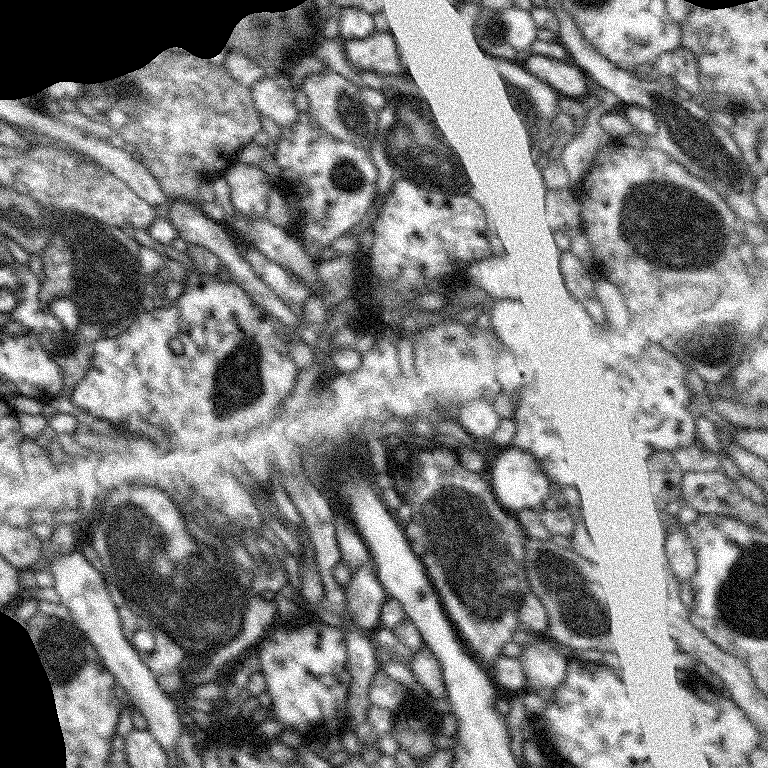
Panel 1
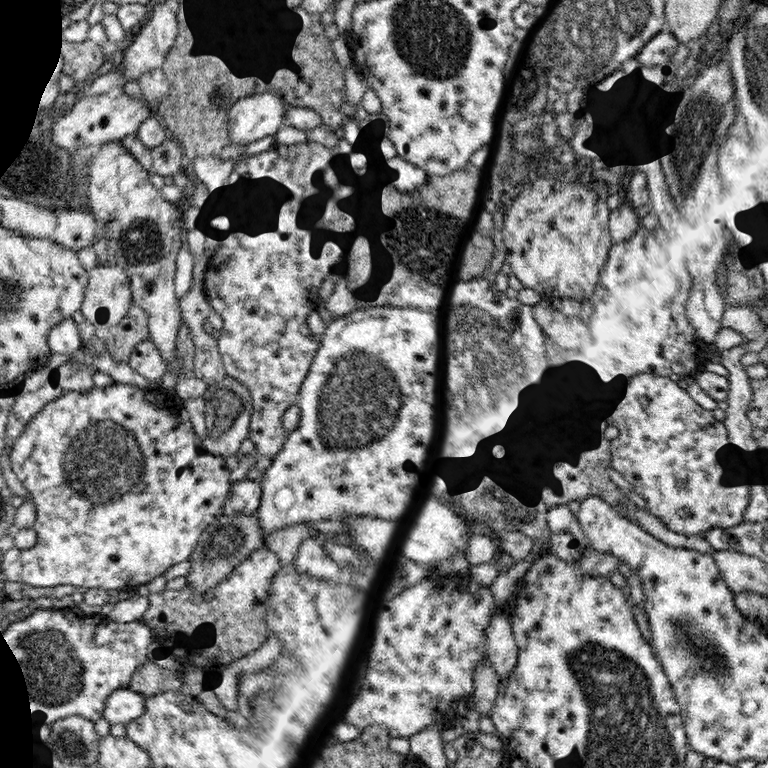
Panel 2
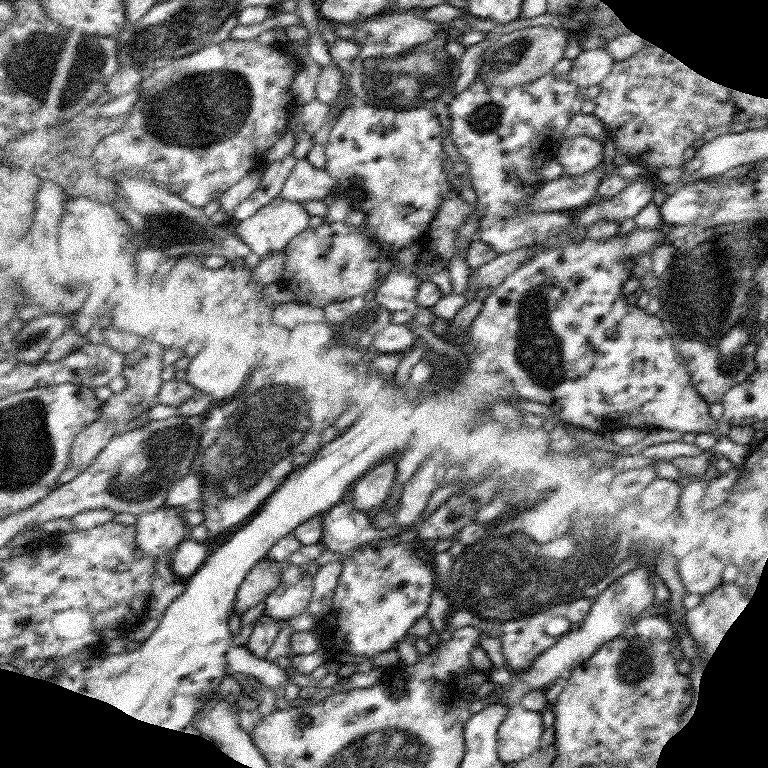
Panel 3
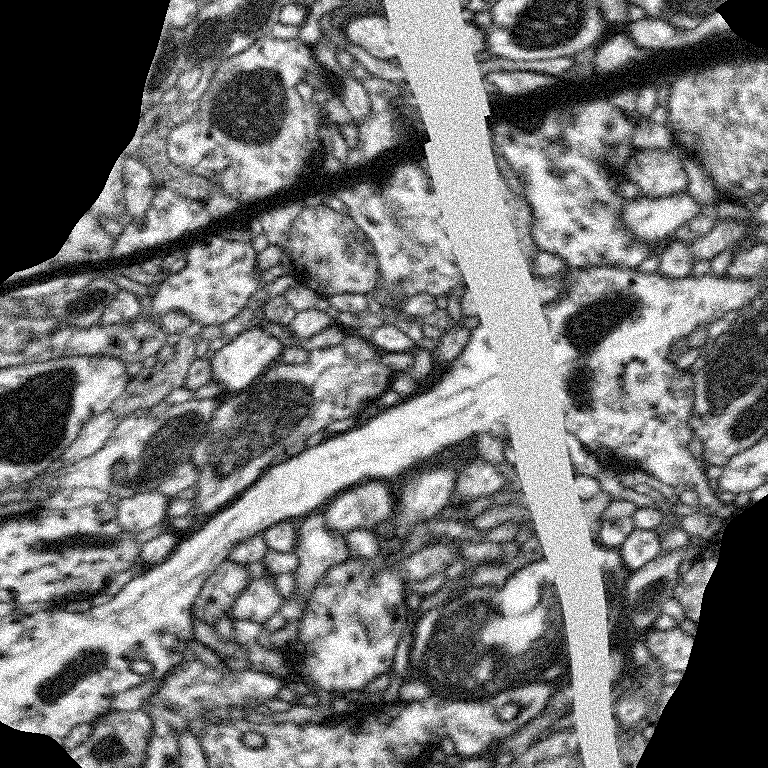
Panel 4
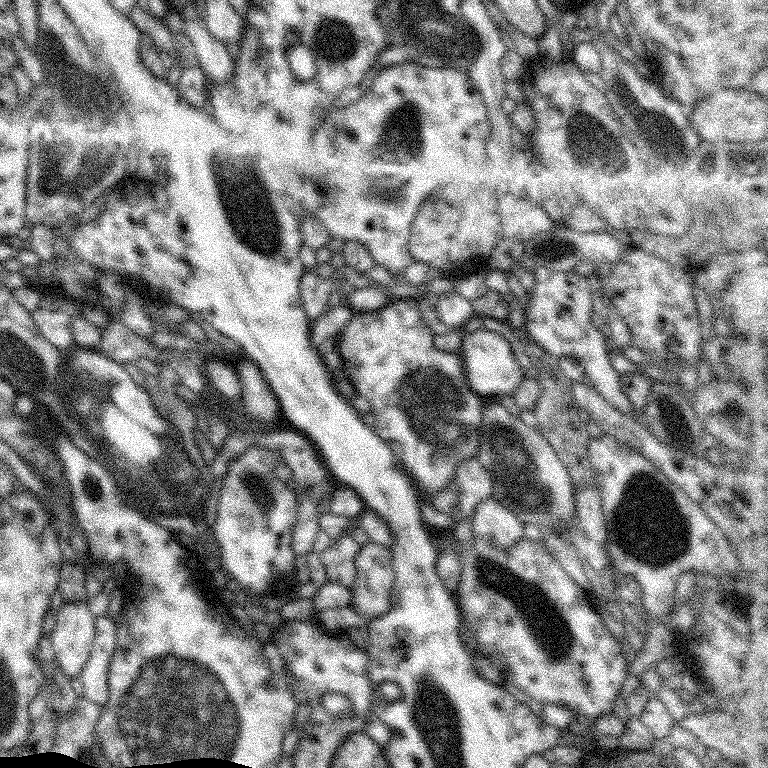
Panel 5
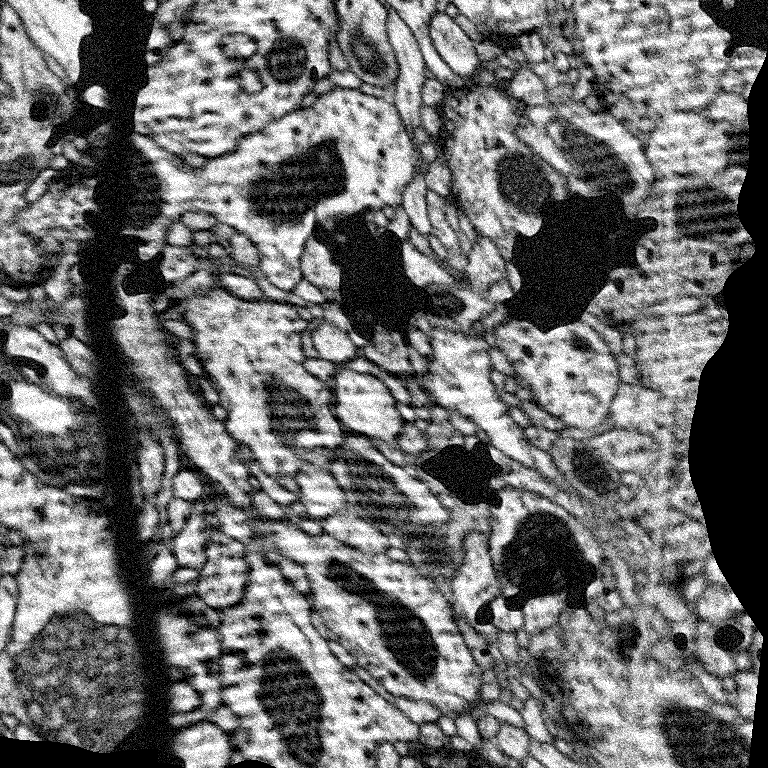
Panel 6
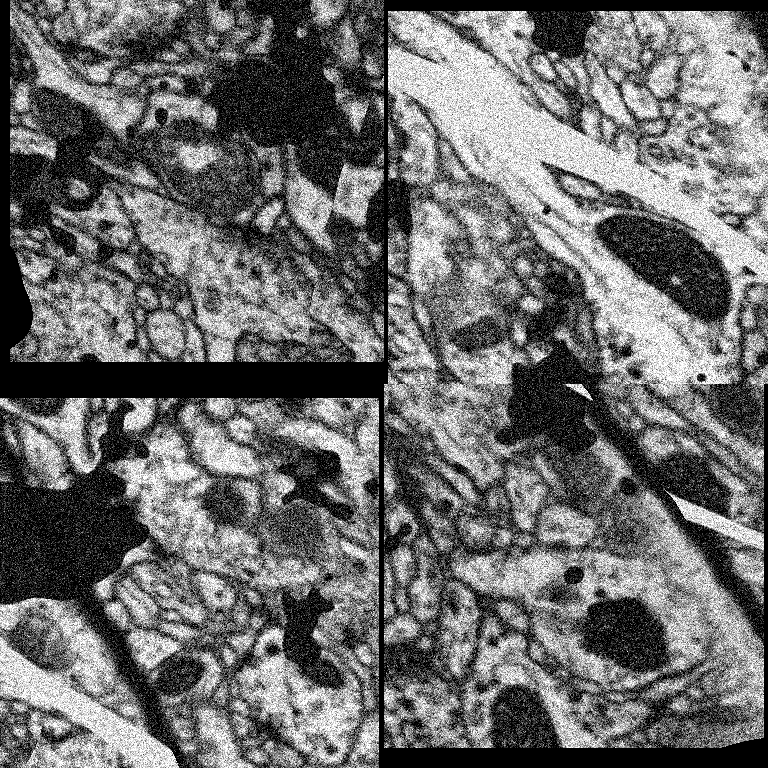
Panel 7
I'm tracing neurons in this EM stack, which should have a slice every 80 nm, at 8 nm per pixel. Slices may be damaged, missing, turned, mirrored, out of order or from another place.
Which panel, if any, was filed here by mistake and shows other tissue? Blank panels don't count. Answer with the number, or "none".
2

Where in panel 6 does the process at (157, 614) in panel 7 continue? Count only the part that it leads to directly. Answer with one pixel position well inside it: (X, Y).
(414, 201)

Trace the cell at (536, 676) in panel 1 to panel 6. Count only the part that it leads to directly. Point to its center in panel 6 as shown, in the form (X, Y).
(350, 529)

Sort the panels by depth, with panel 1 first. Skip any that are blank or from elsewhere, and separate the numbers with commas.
1, 3, 4, 5, 6, 7

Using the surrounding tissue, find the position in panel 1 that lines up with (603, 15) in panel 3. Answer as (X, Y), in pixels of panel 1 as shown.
(274, 39)

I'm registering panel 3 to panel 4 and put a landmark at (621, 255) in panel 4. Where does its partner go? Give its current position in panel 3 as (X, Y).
(551, 223)

